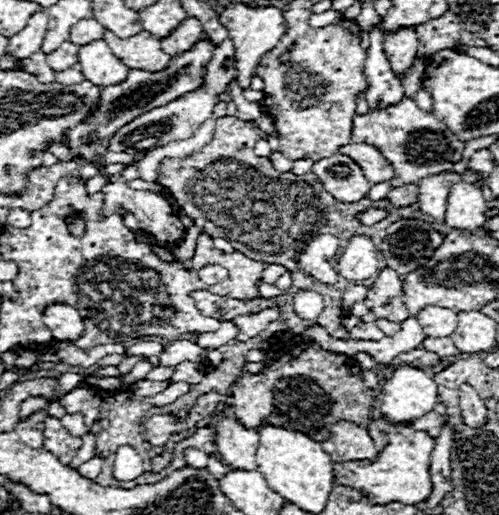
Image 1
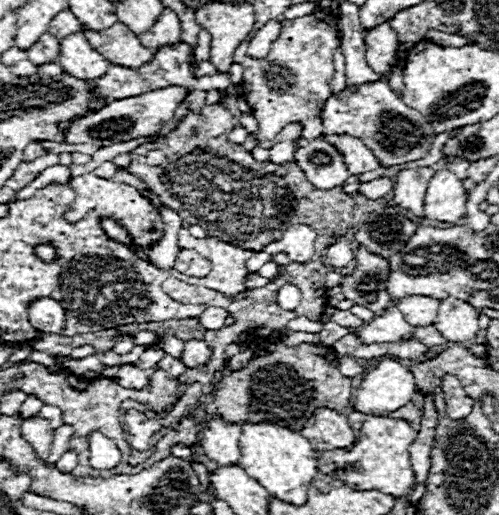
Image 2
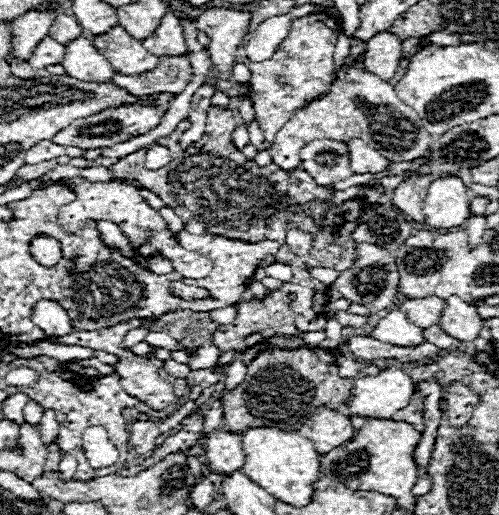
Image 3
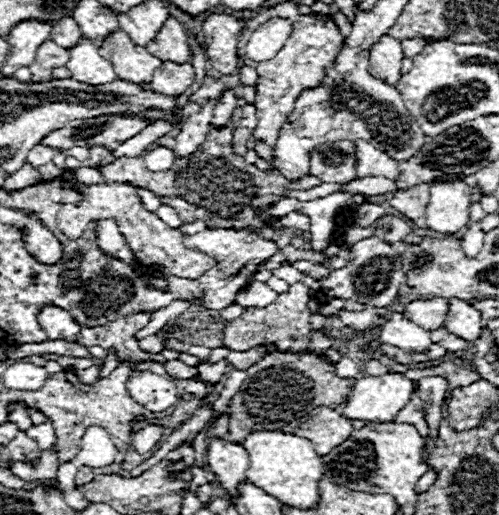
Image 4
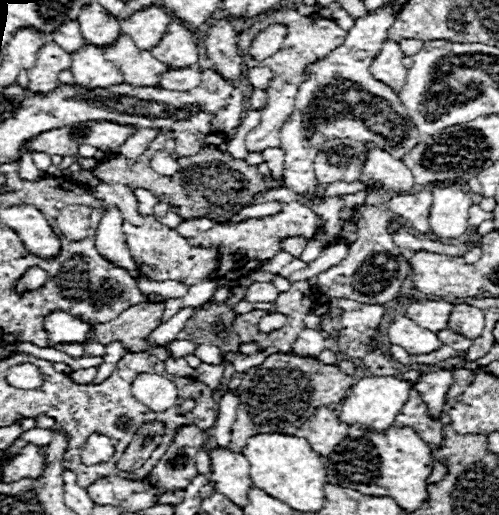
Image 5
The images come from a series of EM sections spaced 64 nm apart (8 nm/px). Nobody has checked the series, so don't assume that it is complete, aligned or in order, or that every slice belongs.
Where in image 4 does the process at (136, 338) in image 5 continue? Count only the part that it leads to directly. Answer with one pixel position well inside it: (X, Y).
(121, 335)

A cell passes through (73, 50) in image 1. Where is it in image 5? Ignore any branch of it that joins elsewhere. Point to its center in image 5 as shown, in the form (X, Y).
(51, 60)

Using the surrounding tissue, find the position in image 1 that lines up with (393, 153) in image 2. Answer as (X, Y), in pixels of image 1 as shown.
(417, 165)

